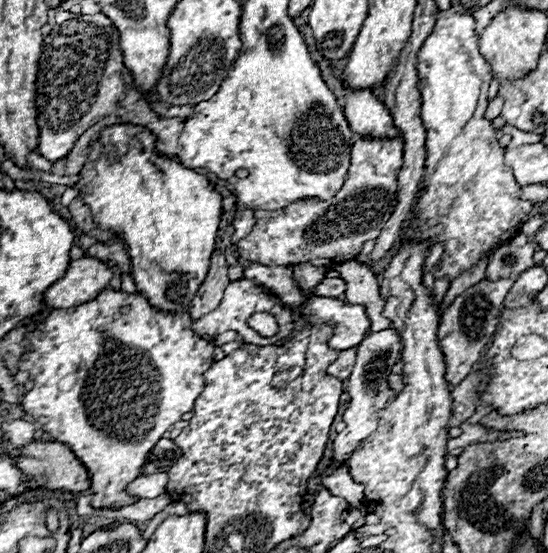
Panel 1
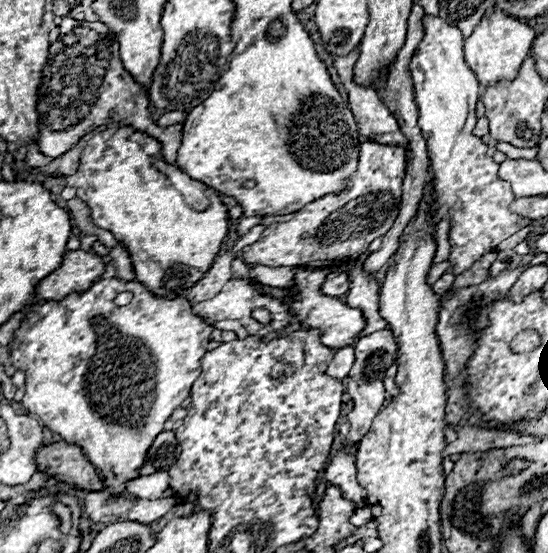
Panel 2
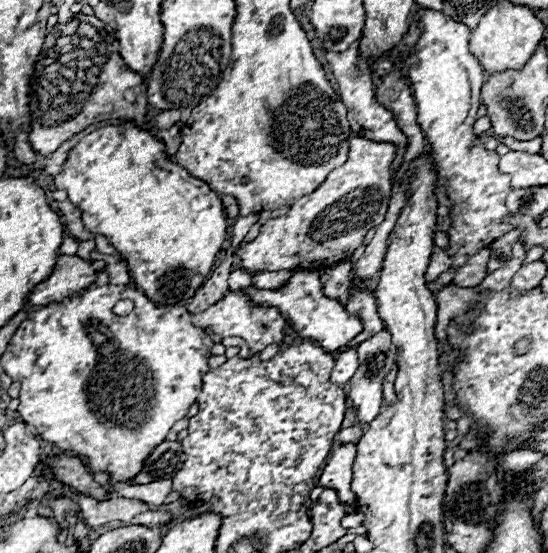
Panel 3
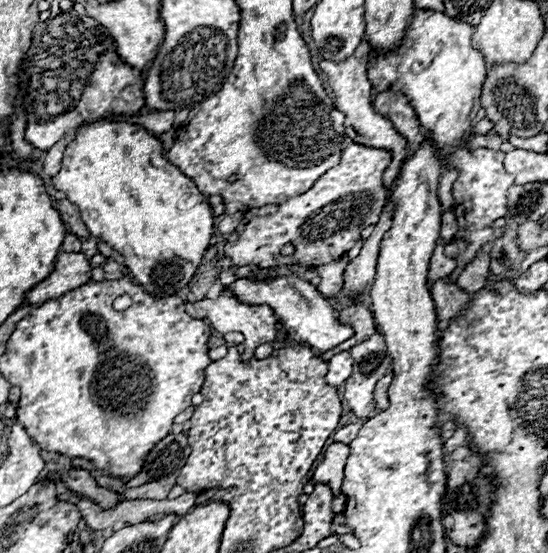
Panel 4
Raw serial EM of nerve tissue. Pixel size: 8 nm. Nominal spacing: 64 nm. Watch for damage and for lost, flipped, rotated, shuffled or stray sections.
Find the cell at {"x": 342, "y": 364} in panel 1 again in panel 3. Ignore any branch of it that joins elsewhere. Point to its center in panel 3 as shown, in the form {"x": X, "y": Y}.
{"x": 347, "y": 363}

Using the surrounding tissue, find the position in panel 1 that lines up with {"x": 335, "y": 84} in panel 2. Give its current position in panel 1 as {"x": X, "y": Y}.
{"x": 327, "y": 85}

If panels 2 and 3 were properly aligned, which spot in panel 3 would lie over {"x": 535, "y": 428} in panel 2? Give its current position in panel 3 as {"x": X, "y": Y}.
{"x": 537, "y": 425}

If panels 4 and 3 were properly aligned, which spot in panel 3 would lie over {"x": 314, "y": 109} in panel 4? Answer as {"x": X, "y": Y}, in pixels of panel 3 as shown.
{"x": 317, "y": 102}

